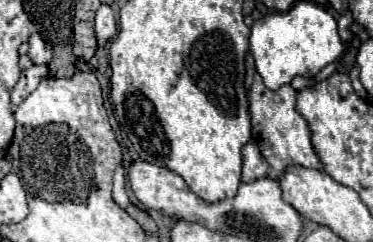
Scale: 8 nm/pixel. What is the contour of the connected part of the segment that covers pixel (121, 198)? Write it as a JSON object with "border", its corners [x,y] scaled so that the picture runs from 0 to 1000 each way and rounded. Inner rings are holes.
{"border":[[[316,682],[311,690],[311,715],[306,715],[306,831],[338,864],[343,847],[343,798],[338,798],[338,698],[332,682]]]}

